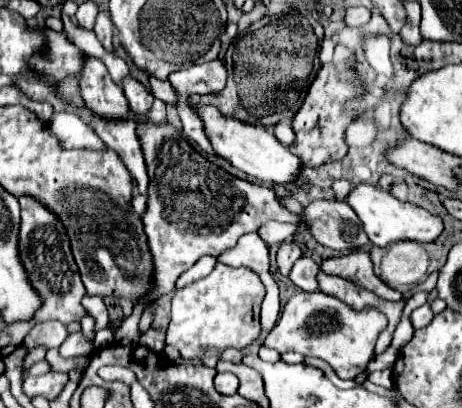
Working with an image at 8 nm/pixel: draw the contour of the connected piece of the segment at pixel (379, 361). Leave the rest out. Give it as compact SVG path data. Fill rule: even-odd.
M388 347L388 351L384 351L382 355L376 355L372 359L372 363L368 363L366 367L366 373L372 373L372 371L382 371L382 369L388 369L398 357L398 351L394 347Z

